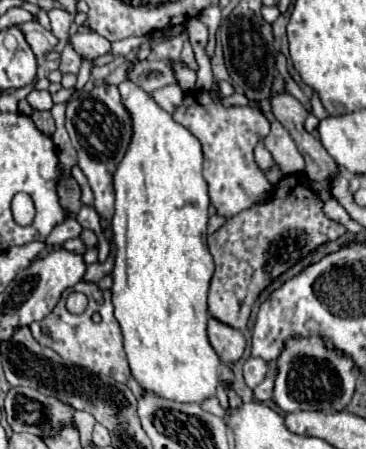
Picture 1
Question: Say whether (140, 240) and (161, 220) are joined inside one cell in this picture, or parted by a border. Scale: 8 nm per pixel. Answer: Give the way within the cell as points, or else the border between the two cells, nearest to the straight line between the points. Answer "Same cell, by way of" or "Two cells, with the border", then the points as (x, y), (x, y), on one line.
Same cell, by way of (139, 236), (150, 232)

